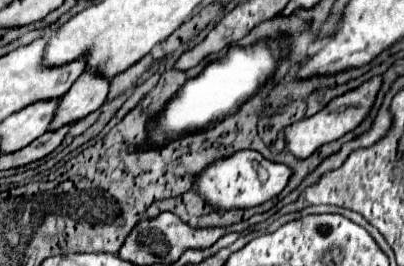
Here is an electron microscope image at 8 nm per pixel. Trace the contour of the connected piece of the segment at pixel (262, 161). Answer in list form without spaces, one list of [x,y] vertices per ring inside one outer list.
[[[239,150],[231,156],[207,164],[193,180],[193,190],[215,210],[253,208],[275,198],[287,184],[291,170],[285,164],[267,160],[257,150]]]

